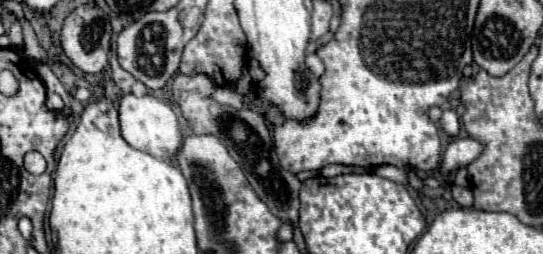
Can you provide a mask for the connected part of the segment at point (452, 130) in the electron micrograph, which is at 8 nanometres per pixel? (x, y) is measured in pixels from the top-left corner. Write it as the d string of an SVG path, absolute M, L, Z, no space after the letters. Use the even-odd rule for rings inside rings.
M445 110L441 116L441 126L447 134L457 134L459 132L459 118L453 110Z

